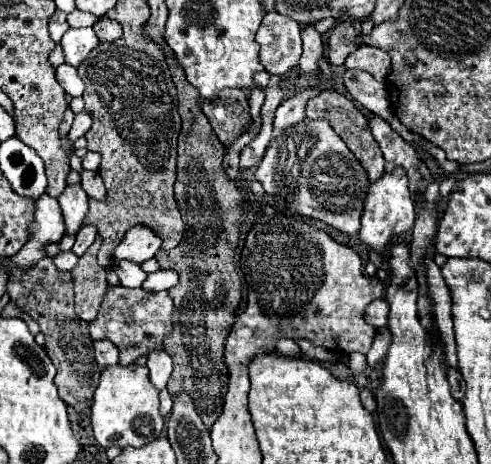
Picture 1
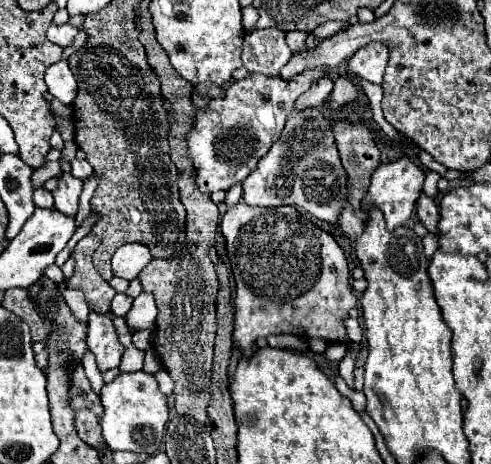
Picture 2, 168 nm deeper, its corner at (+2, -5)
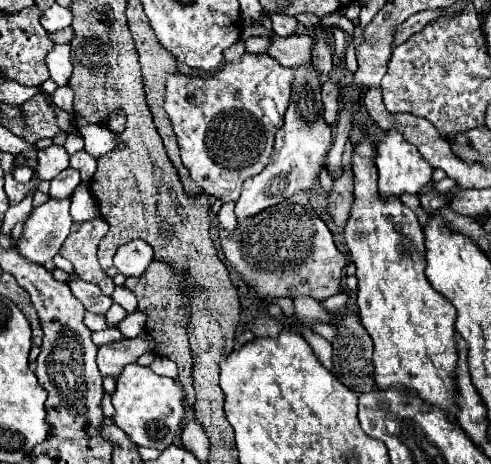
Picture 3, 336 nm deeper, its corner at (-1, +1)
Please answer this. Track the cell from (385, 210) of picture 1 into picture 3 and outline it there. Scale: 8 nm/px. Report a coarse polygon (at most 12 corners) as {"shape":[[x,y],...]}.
{"shape":[[395,130],[375,166],[383,200],[419,194],[433,168]]}

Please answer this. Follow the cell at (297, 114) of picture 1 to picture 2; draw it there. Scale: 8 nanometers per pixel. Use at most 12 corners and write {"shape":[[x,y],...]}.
{"shape":[[330,76],[316,80],[294,104],[294,110],[320,106],[332,92]]}

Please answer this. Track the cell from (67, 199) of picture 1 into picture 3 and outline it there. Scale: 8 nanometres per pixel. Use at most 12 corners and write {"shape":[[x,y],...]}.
{"shape":[[65,168],[51,180],[51,198],[71,198],[79,172]]}

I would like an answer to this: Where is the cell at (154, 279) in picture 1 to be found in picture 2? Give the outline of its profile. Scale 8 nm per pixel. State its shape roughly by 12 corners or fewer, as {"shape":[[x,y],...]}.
{"shape":[[154,296],[134,298],[126,324],[130,330],[152,328],[156,320]]}

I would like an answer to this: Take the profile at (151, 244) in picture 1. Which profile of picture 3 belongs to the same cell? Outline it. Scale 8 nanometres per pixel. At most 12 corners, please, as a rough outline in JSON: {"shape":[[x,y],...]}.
{"shape":[[143,240],[123,244],[113,258],[125,276],[141,276],[153,260]]}

